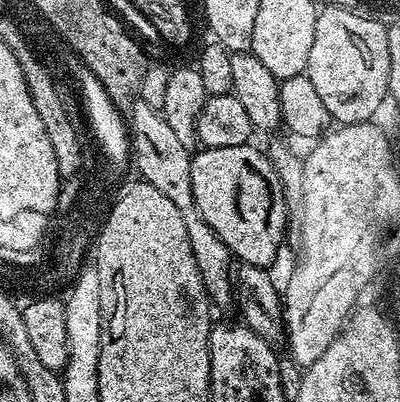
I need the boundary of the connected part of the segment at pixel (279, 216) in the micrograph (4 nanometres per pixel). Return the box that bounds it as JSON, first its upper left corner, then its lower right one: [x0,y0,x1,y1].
[190,143,288,269]

